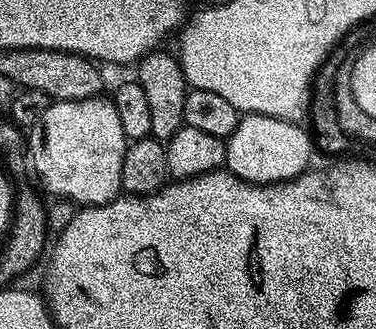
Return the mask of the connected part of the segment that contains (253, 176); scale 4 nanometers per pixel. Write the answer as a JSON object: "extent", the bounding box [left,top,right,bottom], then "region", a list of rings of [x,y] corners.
{"extent":[224,114,313,183],"region":[[[245,114],[224,145],[227,170],[248,183],[285,183],[313,166],[312,136],[299,122],[269,115]]]}

